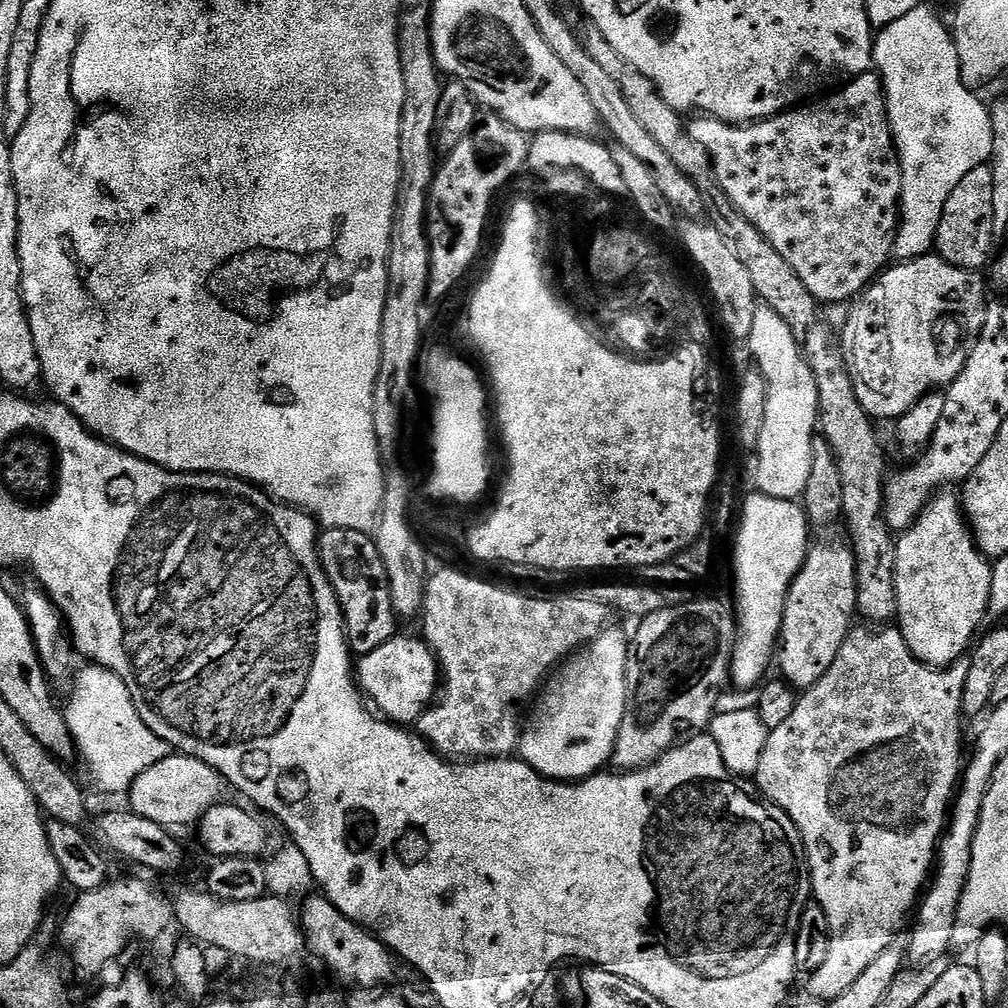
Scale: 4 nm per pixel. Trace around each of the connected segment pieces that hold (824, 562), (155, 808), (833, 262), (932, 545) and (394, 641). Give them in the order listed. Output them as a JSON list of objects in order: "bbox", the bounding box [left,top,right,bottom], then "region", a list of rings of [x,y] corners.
[{"bbox":[778,543,856,690],"region":[[[813,543],[786,598],[778,641],[779,675],[797,690],[814,687],[838,658],[856,615],[856,559],[851,547],[847,543]]]},{"bbox":[130,754,222,826],"region":[[[170,754],[133,780],[130,808],[142,818],[150,818],[150,822],[165,826],[190,823],[193,825],[211,804],[221,799],[220,784],[222,785],[222,777],[211,765],[196,756]]]},{"bbox":[687,70,904,305],"region":[[[872,70],[861,72],[845,84],[848,85],[829,100],[820,100],[805,108],[793,106],[749,124],[700,114],[693,124],[687,125],[694,142],[704,147],[712,174],[726,198],[762,230],[766,242],[794,266],[794,274],[802,278],[806,290],[825,305],[836,304],[839,300],[851,301],[889,263],[904,189],[900,156],[888,125],[884,85],[879,75]]]},{"bbox":[896,491,992,668],"region":[[[937,491],[912,527],[896,541],[898,627],[912,653],[923,664],[931,664],[933,668],[947,668],[969,651],[981,631],[980,623],[986,620],[988,599],[992,593],[992,564],[972,539],[972,530],[962,511],[961,497],[950,491]]]},{"bbox":[354,634,442,726],"region":[[[397,634],[382,642],[376,650],[359,657],[354,668],[358,687],[369,701],[376,703],[375,711],[381,717],[401,726],[412,726],[420,719],[425,707],[433,703],[442,680],[436,655],[419,635]]]}]

